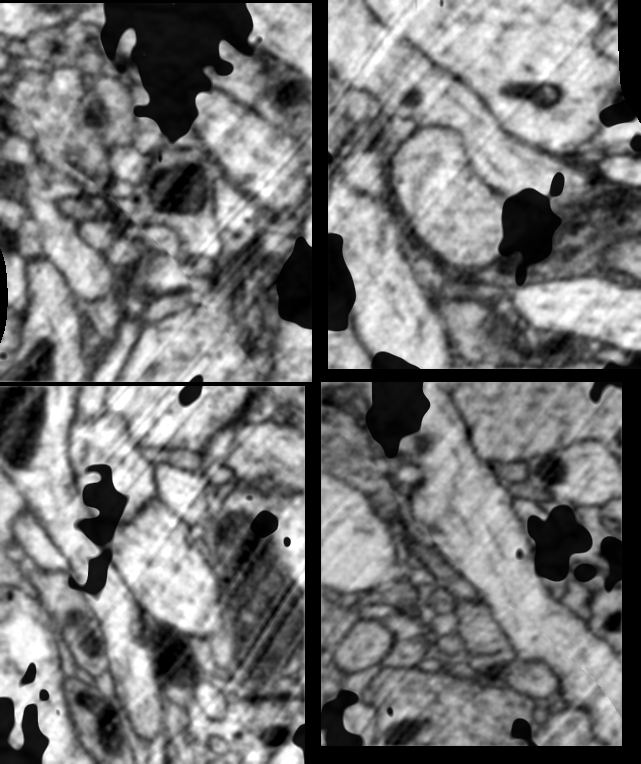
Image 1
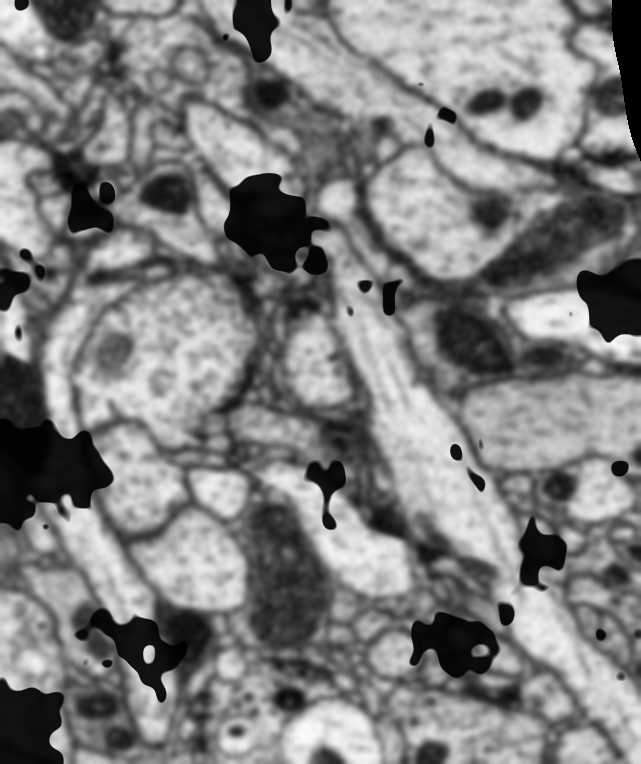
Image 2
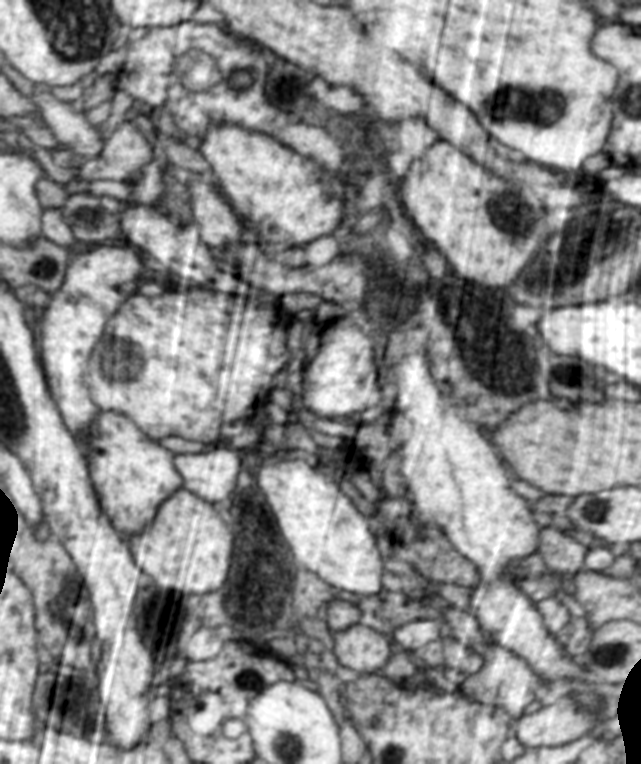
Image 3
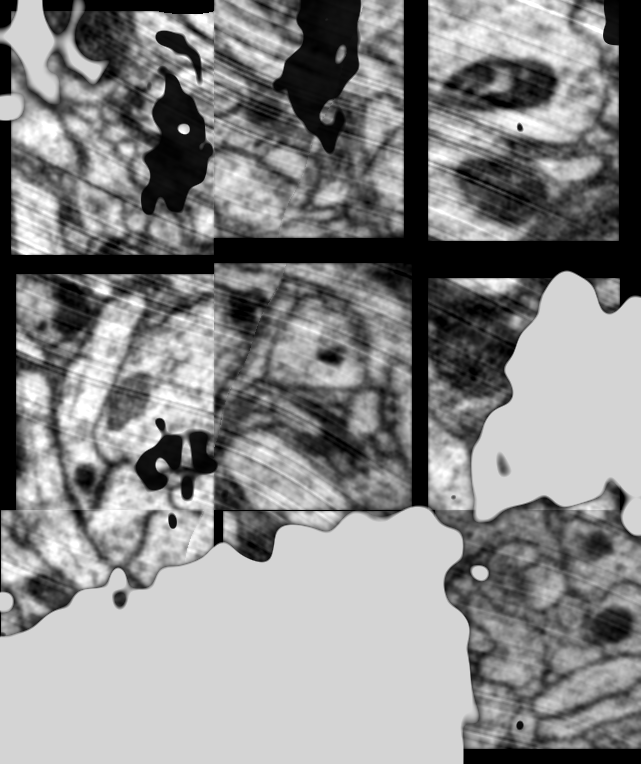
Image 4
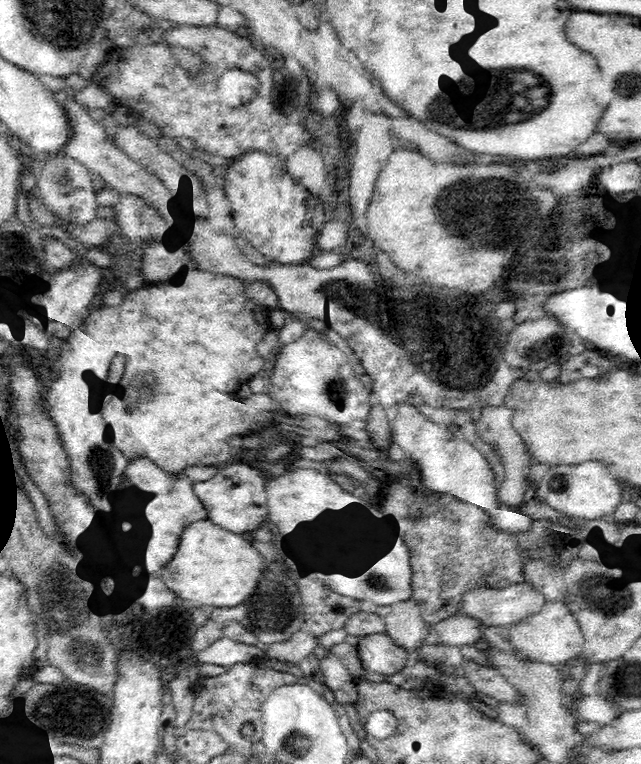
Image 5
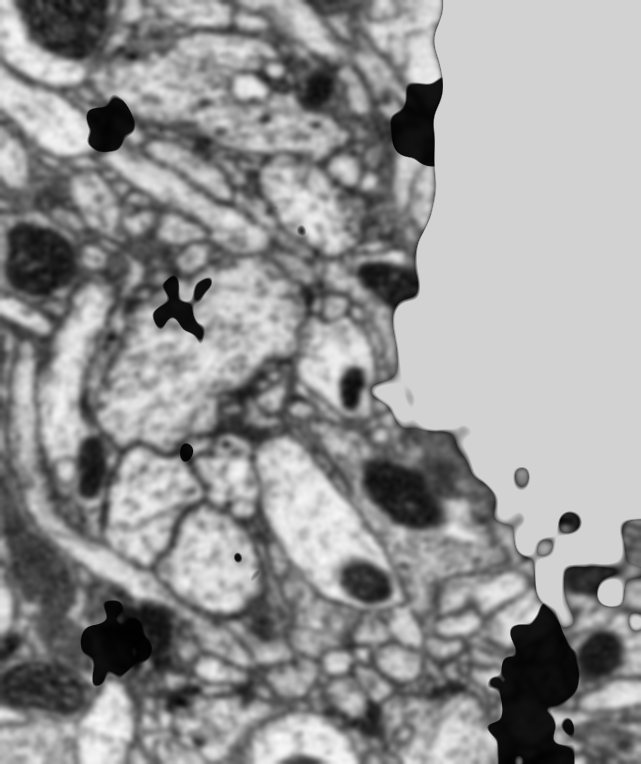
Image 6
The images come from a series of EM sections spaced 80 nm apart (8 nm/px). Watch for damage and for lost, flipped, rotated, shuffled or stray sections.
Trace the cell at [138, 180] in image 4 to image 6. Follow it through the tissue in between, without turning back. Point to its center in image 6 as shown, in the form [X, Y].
[202, 174]

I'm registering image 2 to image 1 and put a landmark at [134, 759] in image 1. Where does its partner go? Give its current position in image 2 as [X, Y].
[147, 749]

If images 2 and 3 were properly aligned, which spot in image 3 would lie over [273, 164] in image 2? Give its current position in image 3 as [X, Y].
[293, 171]

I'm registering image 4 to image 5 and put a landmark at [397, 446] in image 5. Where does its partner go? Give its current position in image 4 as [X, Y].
[393, 426]

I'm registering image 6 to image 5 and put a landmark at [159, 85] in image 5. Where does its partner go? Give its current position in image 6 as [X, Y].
[169, 87]

